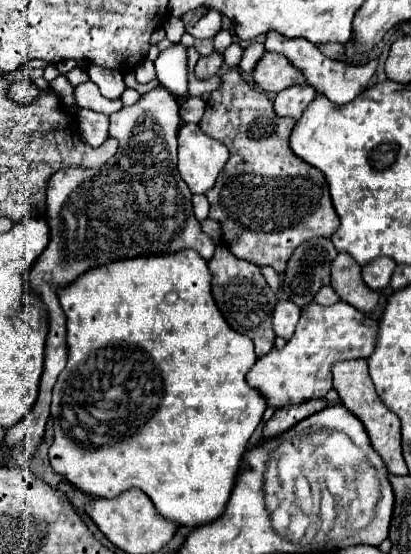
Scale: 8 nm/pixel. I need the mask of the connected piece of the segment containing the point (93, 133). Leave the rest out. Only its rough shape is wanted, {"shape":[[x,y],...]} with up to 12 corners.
{"shape":[[81,108],[81,138],[97,148],[107,140],[107,116]]}

